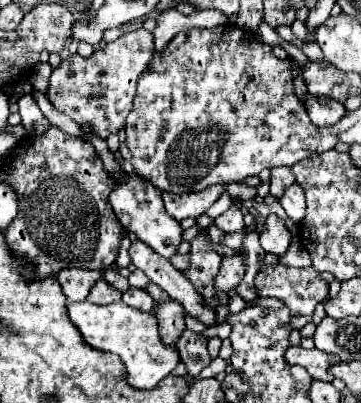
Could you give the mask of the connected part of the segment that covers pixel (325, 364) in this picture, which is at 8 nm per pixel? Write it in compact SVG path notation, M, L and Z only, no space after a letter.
M297 346L297 348L289 348L287 354L285 354L285 360L289 364L299 364L303 366L311 378L317 378L317 380L327 380L331 382L333 376L329 376L327 368L331 366L331 360L329 360L329 354L313 348L313 350L305 350L303 346Z

